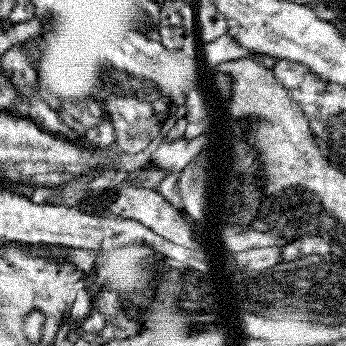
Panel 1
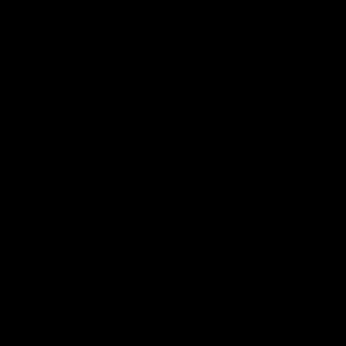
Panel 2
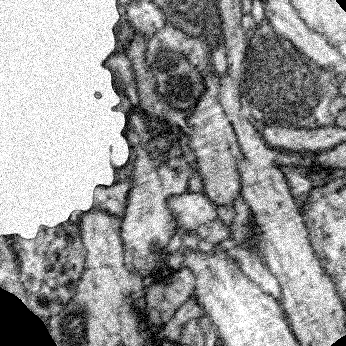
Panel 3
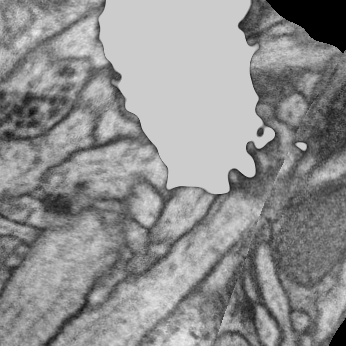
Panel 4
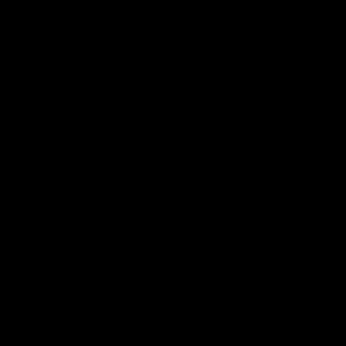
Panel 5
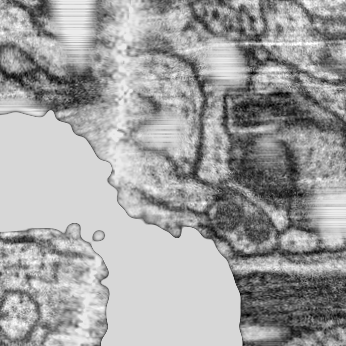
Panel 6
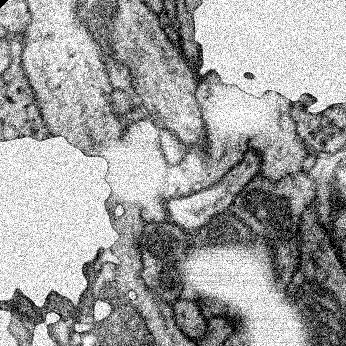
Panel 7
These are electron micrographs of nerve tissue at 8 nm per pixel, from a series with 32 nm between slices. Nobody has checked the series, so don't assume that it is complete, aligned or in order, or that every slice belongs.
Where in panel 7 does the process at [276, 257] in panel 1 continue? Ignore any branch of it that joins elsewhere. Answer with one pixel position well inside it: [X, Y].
[187, 316]

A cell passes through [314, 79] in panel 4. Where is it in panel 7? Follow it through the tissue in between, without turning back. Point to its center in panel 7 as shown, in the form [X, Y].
[220, 329]

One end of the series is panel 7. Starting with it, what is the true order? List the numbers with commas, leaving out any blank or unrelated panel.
7, 6, 4, 3, 1

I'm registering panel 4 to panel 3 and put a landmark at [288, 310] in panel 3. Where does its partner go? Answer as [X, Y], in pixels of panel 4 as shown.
[77, 322]

